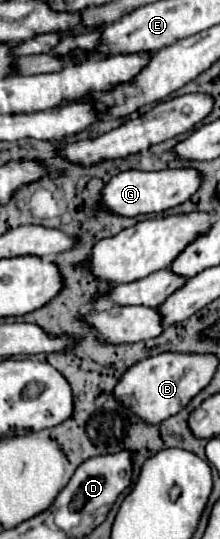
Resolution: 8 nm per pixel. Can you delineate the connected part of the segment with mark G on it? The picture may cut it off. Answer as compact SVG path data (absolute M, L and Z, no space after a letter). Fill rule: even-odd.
M164 169L164 171L124 171L114 175L100 191L100 205L122 217L136 217L148 213L162 213L184 203L190 195L198 191L202 177L196 169Z

